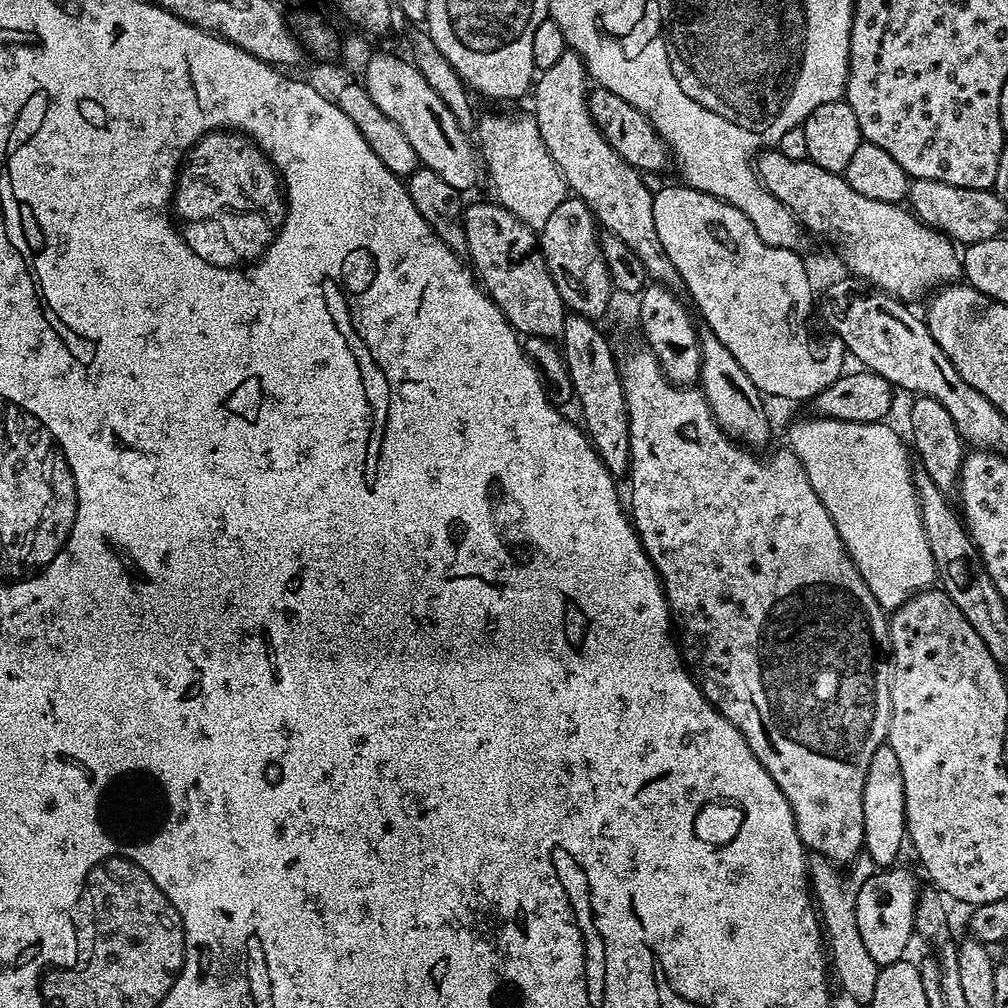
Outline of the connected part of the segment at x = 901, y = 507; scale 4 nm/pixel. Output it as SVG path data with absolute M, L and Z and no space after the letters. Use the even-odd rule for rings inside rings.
M821 416L813 419L810 421L800 420L791 428L790 441L788 441L789 447L799 461L802 462L802 466L805 467L807 478L810 480L810 486L814 486L814 492L818 495L818 498L822 498L822 506L826 506L826 510L830 514L830 518L834 522L834 526L838 530L842 542L848 550L848 557L856 563L856 568L860 571L860 576L866 582L866 586L870 586L870 594L874 594L874 598L879 602L881 608L885 610L901 608L912 597L913 592L922 592L931 589L938 580L934 554L930 554L930 542L926 540L926 530L922 526L922 518L920 517L920 503L916 497L916 488L912 484L914 464L910 459L909 445L905 441L904 445L900 441L899 434L890 428L888 426L889 423L886 422L854 423L823 418Z

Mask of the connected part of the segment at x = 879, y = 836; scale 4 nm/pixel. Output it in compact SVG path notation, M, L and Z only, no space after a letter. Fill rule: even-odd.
M886 742L880 744L870 758L866 772L866 784L862 796L863 832L865 855L870 856L875 867L891 867L897 863L902 846L906 844L907 824L905 822L905 786L902 768L893 748Z

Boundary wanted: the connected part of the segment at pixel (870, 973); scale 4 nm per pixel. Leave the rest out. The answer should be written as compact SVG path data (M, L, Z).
M814 851L808 852L808 882L810 891L814 897L815 907L818 909L818 915L822 921L822 931L826 937L826 952L830 957L830 968L834 973L834 980L840 983L840 988L856 1004L868 1006L871 999L874 998L874 986L877 985L878 974L881 965L870 958L866 945L862 942L862 934L858 934L858 918L856 917L856 890L857 885L847 884L839 867L829 862L825 856Z

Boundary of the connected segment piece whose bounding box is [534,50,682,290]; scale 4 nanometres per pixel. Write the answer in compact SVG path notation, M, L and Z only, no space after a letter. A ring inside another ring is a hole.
M574 51L564 52L562 58L554 62L554 66L545 68L539 73L534 84L534 96L536 92L534 117L538 130L541 131L542 140L546 144L546 150L563 174L569 193L582 202L586 202L586 206L596 218L597 225L604 232L612 232L618 238L622 238L622 242L626 242L626 246L630 246L630 250L634 250L634 254L642 258L642 266L646 266L649 281L662 284L665 288L679 289L682 284L680 275L674 262L670 262L670 257L667 256L661 240L658 239L658 229L654 226L653 189L650 190L644 185L645 177L616 153L614 146L606 142L606 138L590 118L589 91L588 69L584 66L584 59Z

